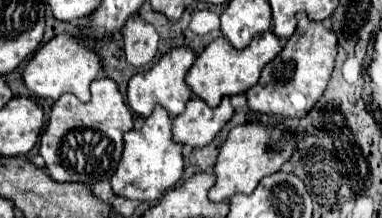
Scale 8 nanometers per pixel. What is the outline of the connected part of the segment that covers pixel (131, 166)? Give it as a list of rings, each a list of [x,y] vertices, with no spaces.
[[[160,105],[154,107],[152,115],[144,119],[142,127],[136,131],[128,131],[124,137],[124,153],[122,161],[112,175],[110,183],[116,195],[138,199],[138,201],[154,201],[160,199],[168,189],[172,189],[184,173],[184,155],[182,145],[172,137],[172,117]]]

